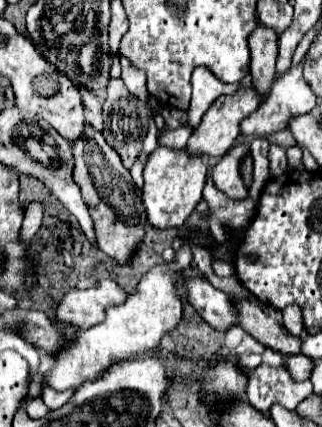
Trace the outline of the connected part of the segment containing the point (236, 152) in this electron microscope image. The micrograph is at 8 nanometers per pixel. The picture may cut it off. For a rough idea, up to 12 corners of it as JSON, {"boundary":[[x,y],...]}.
{"boundary":[[237,145],[209,171],[215,187],[235,201],[249,197],[239,163],[249,153]]}

